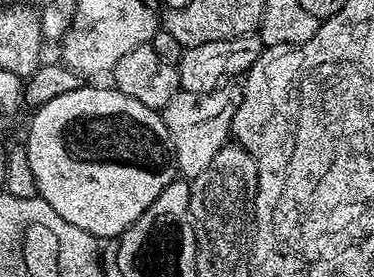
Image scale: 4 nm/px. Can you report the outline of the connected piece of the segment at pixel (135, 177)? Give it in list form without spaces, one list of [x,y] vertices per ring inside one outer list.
[[[82,87],[69,91],[36,108],[33,115],[35,118],[27,129],[25,144],[39,196],[65,219],[65,223],[81,227],[81,231],[96,239],[115,239],[122,235],[179,173],[173,139],[169,127],[165,127],[162,112],[145,107],[145,103],[137,103],[137,99],[129,99],[129,95],[114,87]]]

